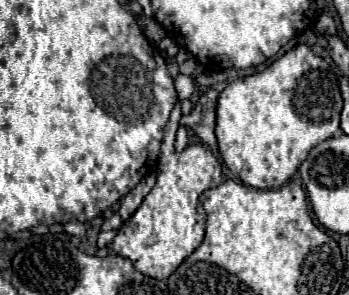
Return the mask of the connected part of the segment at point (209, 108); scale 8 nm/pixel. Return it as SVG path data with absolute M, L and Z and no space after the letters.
M210 88L206 90L198 104L192 108L192 112L188 116L182 116L182 126L186 128L192 128L194 134L204 142L208 144L214 152L218 150L218 144L216 144L216 136L214 136L214 128L216 128L216 102L218 102L218 90Z

